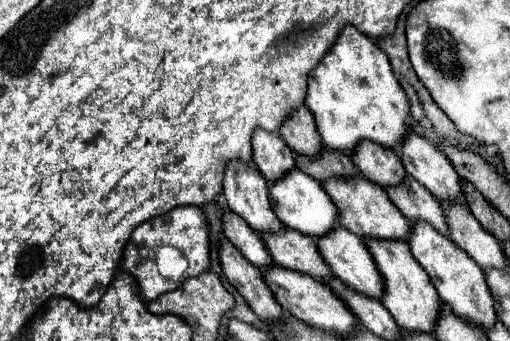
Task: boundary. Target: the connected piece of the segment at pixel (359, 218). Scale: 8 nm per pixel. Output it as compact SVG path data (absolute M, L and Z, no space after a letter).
M359 175L359 179L329 179L323 183L323 187L337 205L341 225L351 233L355 233L357 237L381 239L381 241L409 241L413 233L409 219L401 215L401 211L389 199L387 191L377 187L375 183L369 183L365 177Z

